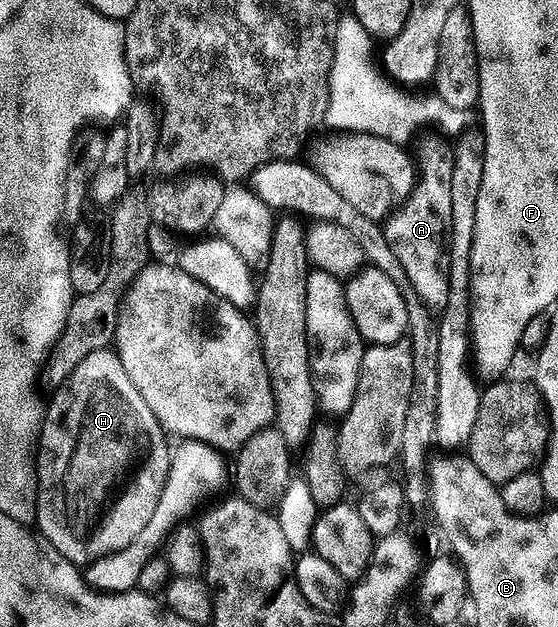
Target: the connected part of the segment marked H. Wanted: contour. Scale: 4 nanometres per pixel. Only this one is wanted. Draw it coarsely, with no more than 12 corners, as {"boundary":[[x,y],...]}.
{"boundary":[[115,348],[55,388],[34,525],[77,567],[125,549],[166,430]]}

